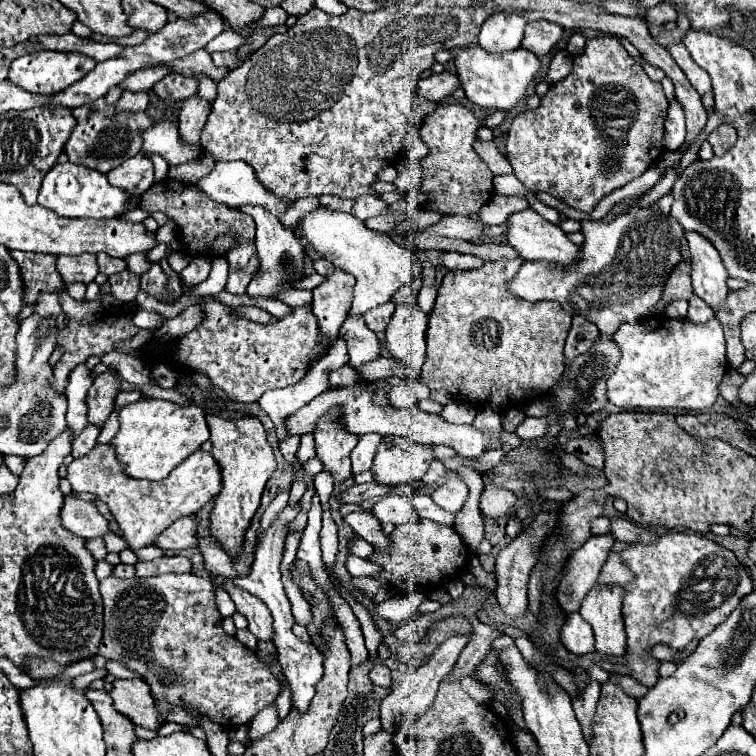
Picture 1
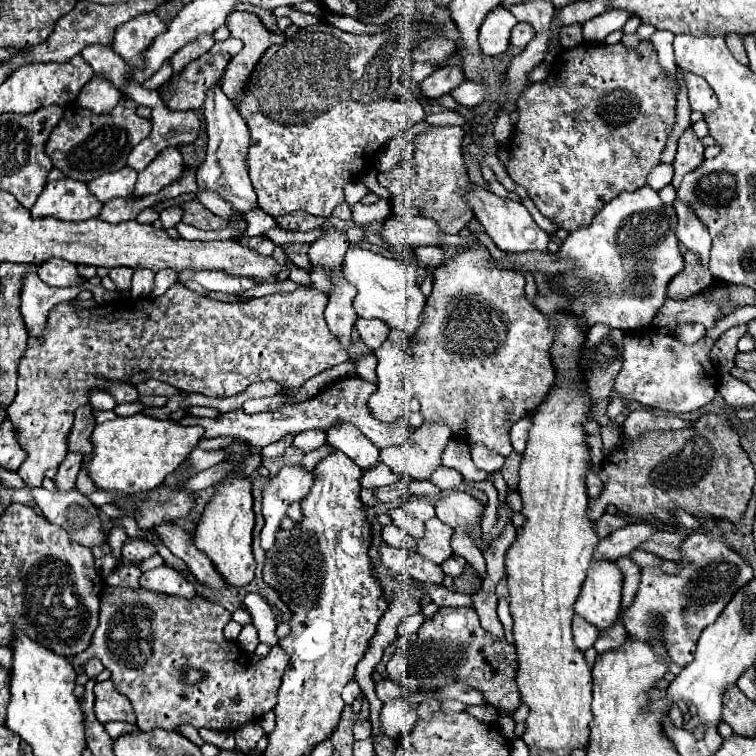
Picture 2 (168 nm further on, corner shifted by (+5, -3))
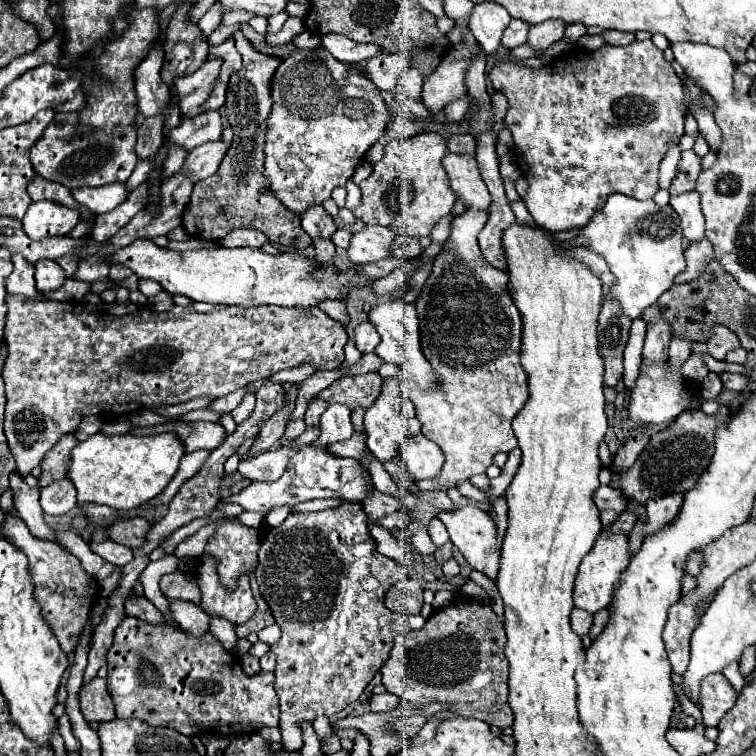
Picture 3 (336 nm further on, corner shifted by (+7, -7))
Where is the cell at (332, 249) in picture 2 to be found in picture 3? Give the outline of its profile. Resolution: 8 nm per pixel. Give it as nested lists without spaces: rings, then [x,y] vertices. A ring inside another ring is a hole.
[[[311,207],[311,209],[307,209],[301,215],[301,225],[311,235],[311,239],[317,239],[317,237],[331,239],[333,233],[337,231],[333,219],[329,217],[329,213],[323,207]]]

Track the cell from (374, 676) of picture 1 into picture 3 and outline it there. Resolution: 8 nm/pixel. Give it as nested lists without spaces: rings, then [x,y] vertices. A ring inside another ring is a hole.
[[[385,691],[381,695],[373,695],[369,699],[369,703],[371,703],[373,713],[383,713],[383,711],[393,711],[399,705],[399,699],[397,699],[397,695]]]

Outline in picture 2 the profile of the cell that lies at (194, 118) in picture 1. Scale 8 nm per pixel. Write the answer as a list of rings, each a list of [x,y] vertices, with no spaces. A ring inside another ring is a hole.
[[[167,147],[167,151],[161,151],[157,155],[157,159],[139,173],[139,179],[137,179],[137,185],[135,185],[135,191],[131,197],[139,199],[145,195],[159,193],[163,187],[177,181],[181,177],[183,169],[185,169],[185,165],[183,165],[181,151]]]

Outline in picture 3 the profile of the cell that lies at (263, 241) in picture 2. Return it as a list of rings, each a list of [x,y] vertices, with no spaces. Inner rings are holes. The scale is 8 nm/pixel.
[[[233,229],[227,237],[221,239],[221,245],[225,245],[225,247],[253,247],[253,249],[261,249],[267,243],[269,243],[269,239],[257,229]]]

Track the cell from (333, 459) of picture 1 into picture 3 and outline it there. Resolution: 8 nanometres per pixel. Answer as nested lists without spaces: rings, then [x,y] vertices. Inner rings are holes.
[[[341,499],[339,507],[317,513],[293,513],[281,527],[271,529],[261,541],[255,577],[283,631],[281,639],[271,647],[277,655],[275,691],[281,703],[281,745],[285,751],[301,751],[301,723],[312,723],[319,715],[331,717],[355,701],[387,661],[393,639],[409,631],[407,619],[383,605],[385,593],[403,577],[403,571],[393,559],[379,555],[375,539],[367,529],[363,507]]]

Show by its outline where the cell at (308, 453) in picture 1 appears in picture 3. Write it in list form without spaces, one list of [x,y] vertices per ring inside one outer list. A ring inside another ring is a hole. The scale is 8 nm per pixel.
[[[313,399],[307,407],[307,413],[305,413],[305,423],[309,426],[316,426],[319,424],[320,417],[327,409],[328,404],[321,399]]]

